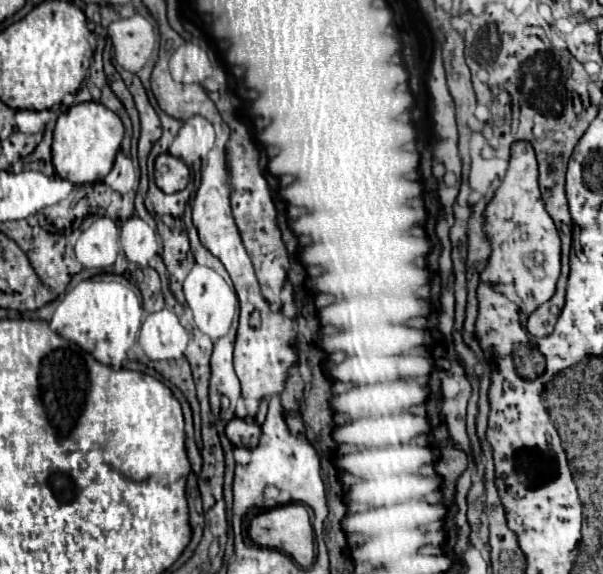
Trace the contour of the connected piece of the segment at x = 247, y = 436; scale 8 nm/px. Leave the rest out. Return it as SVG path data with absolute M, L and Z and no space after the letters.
M233 417L225 427L225 435L235 447L253 449L257 447L257 441L261 437L261 427L255 421Z

